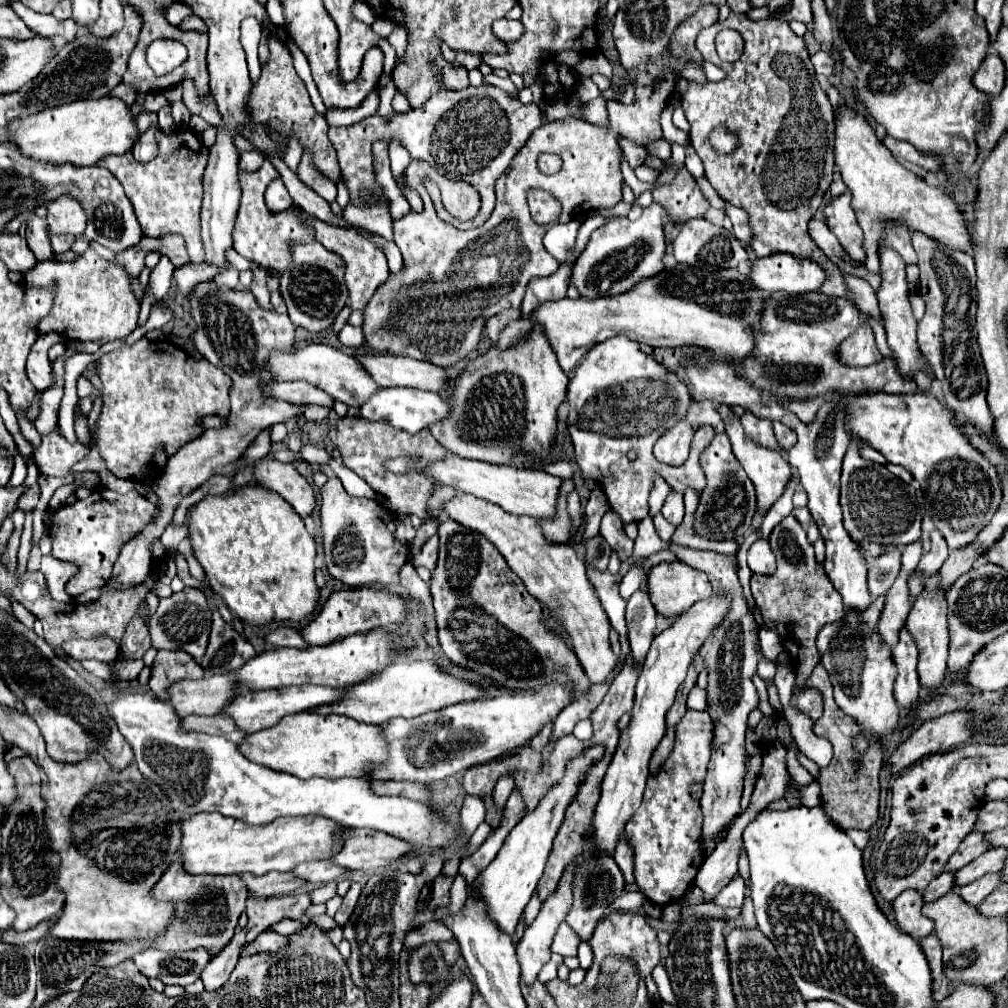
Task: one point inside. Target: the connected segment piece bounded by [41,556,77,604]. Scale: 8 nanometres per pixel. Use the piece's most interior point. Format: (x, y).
(56, 573)

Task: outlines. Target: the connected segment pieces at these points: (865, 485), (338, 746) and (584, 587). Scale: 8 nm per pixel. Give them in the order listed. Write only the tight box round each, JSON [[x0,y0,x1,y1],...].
[[841,448,921,546],[239,712,387,780],[445,494,617,684]]

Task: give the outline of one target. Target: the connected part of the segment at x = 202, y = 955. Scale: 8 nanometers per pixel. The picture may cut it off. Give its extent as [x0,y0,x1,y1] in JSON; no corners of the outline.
[133,948,211,986]

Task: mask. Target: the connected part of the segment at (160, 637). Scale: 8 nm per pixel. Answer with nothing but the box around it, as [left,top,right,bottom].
[149,588,211,662]

